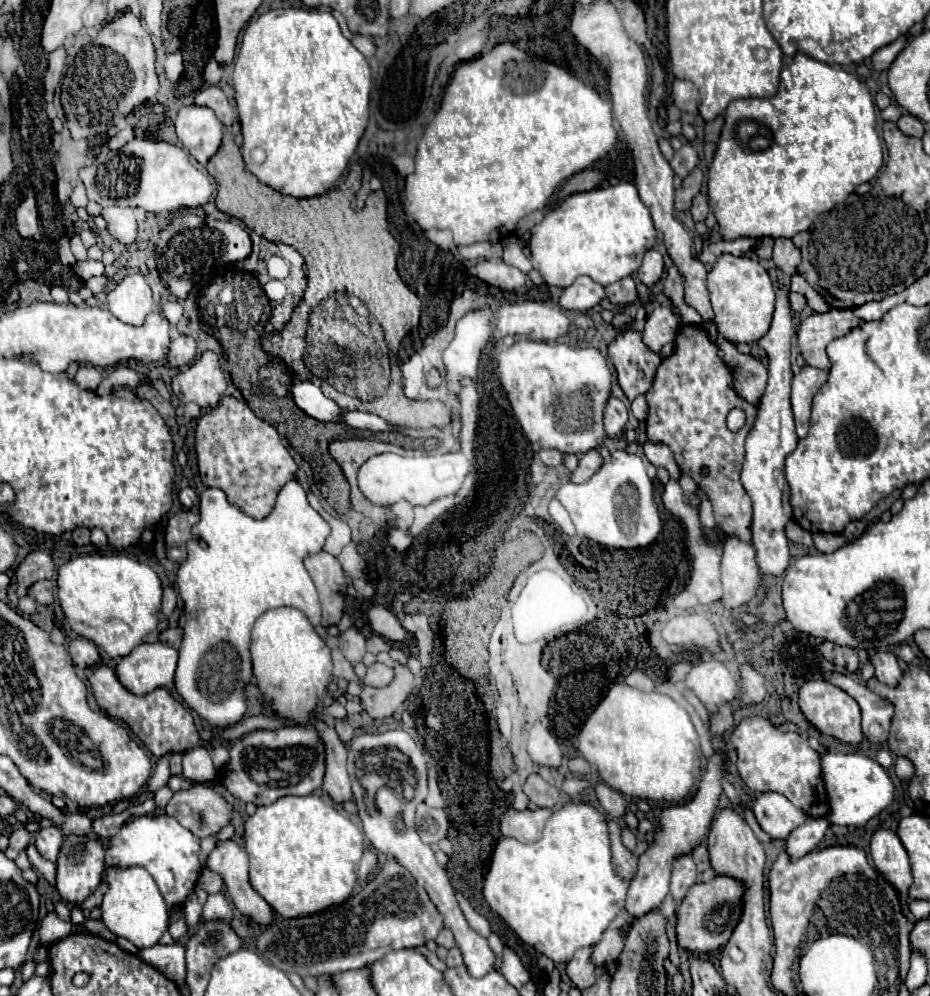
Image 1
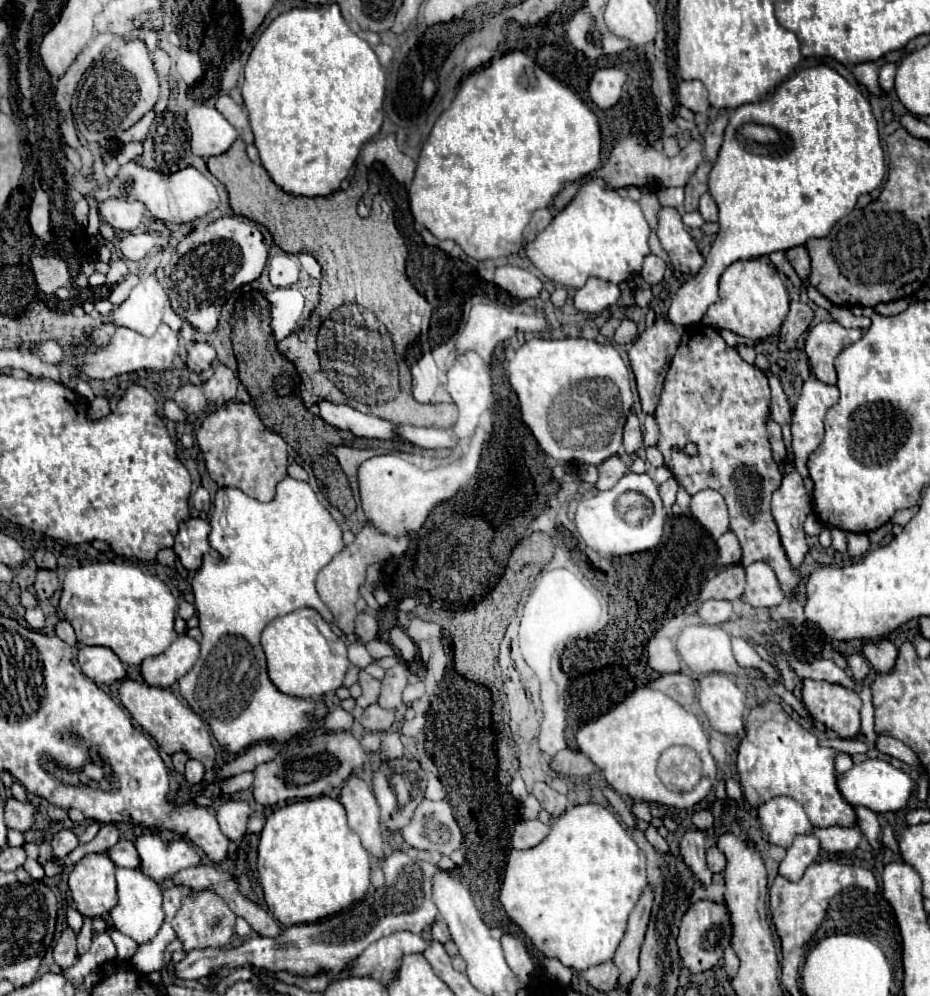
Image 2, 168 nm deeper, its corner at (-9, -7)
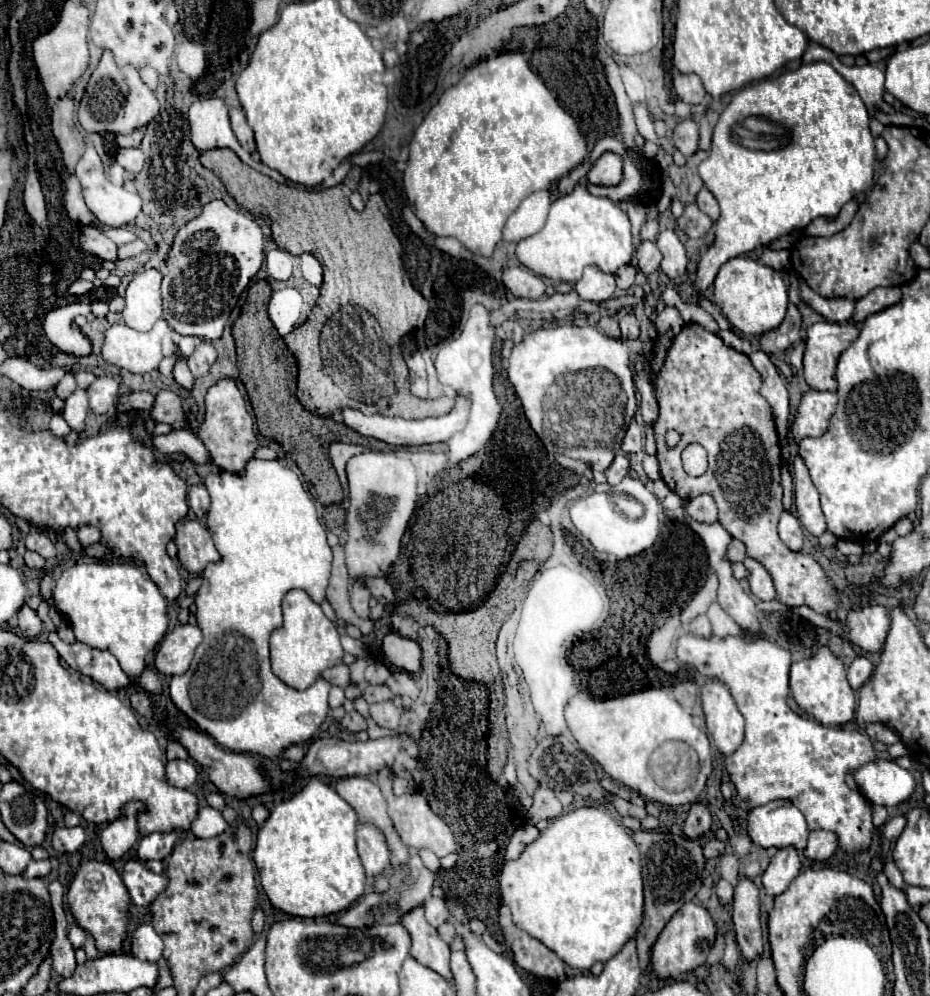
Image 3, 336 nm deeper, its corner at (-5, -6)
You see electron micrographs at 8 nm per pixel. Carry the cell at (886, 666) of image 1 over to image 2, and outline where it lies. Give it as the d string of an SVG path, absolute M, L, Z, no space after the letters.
M873 641L863 647L863 655L879 675L887 675L893 671L899 653L891 641Z

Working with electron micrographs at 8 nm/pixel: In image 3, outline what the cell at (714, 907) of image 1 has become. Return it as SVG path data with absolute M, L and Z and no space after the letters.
M685 902L681 910L675 912L675 916L667 922L667 926L661 930L659 938L651 946L651 958L647 964L647 974L667 980L667 978L679 978L679 974L689 972L705 964L713 944L715 944L715 924L709 916L709 912L693 902Z

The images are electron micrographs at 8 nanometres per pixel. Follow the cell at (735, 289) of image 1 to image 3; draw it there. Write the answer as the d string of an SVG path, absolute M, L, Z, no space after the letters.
M746 255L732 258L721 266L713 282L713 300L727 316L731 326L747 336L759 336L777 328L783 322L789 304L787 284L783 276L777 270L763 266L758 260Z

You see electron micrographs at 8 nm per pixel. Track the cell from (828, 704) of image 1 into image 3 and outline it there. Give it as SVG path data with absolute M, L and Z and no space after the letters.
M821 646L813 656L793 662L789 670L789 686L795 702L807 714L815 716L825 726L841 726L855 716L855 694L847 682L847 670L843 660L839 660L827 646Z

